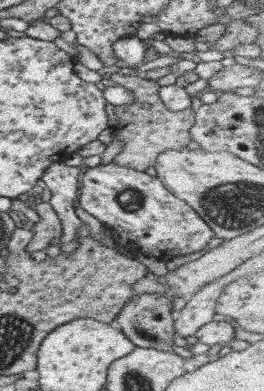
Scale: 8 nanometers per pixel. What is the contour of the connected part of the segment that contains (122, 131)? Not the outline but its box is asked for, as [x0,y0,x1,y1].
[107,73,195,172]

